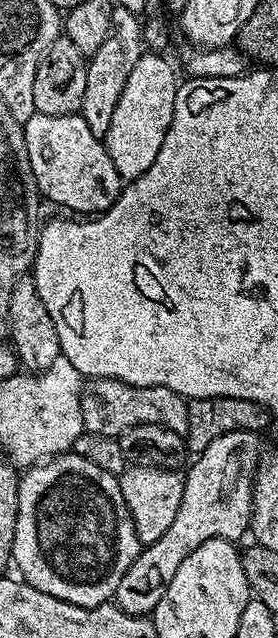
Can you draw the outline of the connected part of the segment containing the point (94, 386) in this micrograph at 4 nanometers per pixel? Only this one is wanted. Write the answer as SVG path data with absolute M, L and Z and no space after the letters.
M98 377L81 388L80 406L85 433L119 439L123 433L139 425L161 425L181 435L188 431L188 401L170 391L170 387L138 387L118 379Z

